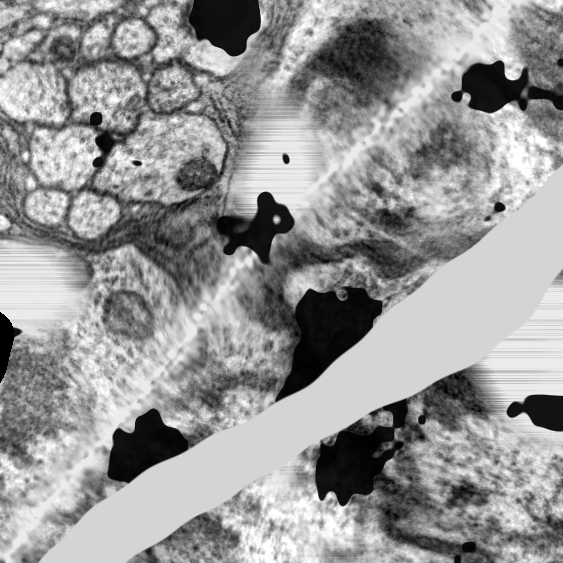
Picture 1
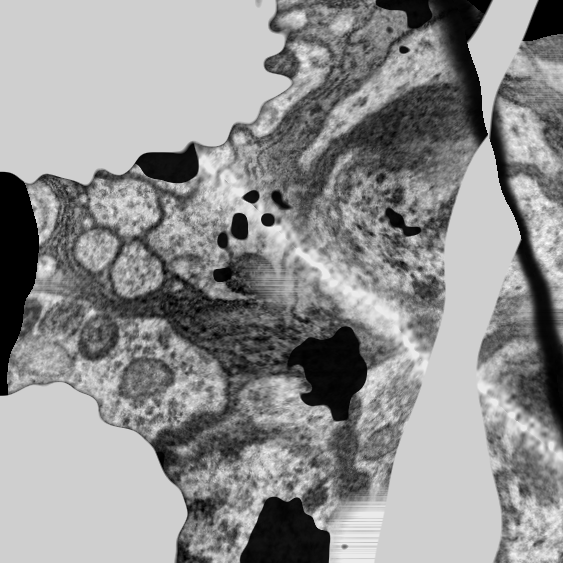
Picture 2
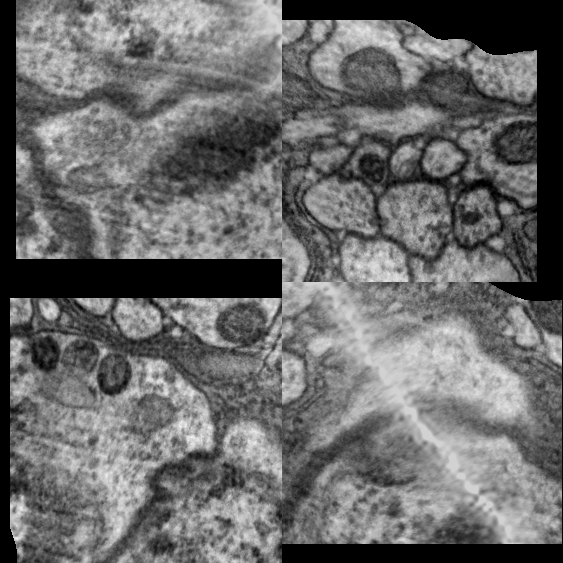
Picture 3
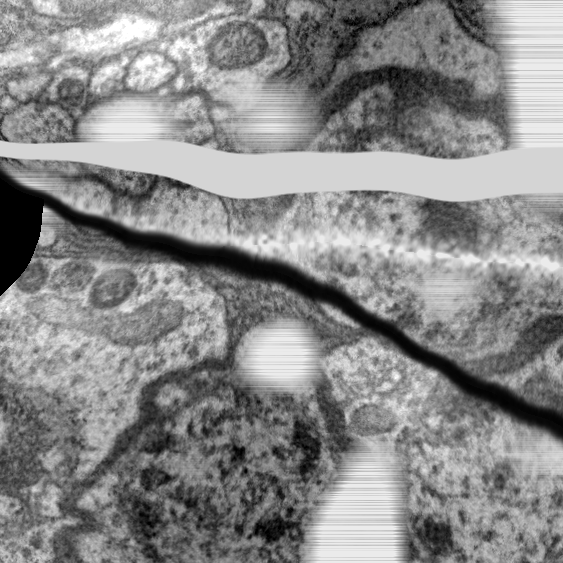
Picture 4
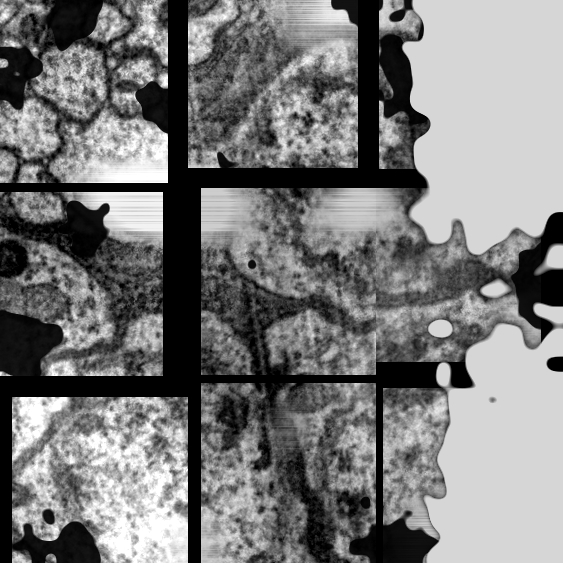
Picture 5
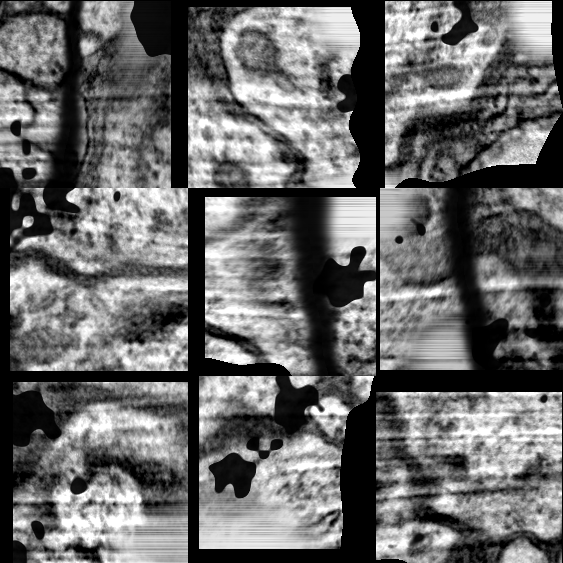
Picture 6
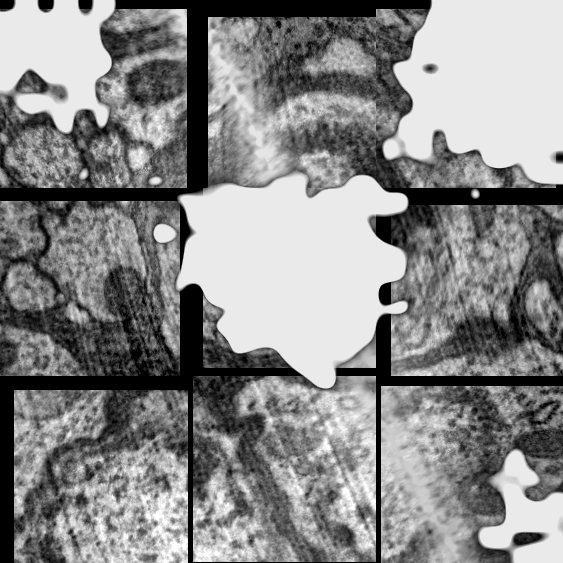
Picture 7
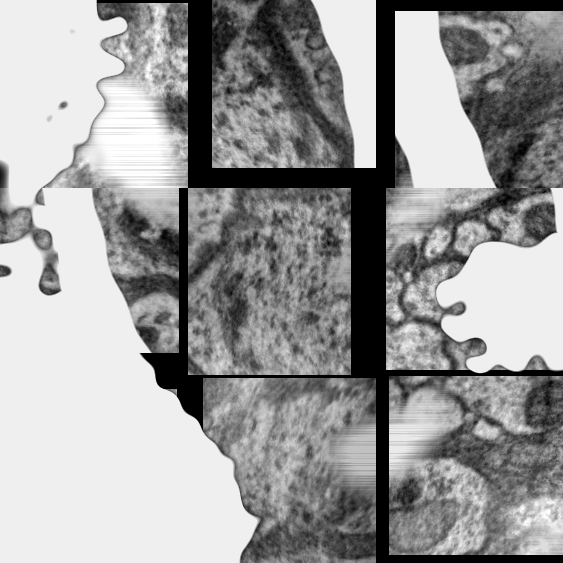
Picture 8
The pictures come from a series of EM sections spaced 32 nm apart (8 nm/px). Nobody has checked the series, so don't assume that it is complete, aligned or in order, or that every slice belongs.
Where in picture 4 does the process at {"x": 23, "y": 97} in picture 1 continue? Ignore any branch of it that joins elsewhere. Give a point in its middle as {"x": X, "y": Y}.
{"x": 37, "y": 129}

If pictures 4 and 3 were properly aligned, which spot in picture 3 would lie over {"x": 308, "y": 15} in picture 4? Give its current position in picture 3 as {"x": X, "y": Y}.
{"x": 333, "y": 352}

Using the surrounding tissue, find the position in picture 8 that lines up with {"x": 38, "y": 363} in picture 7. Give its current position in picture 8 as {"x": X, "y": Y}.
{"x": 442, "y": 489}

